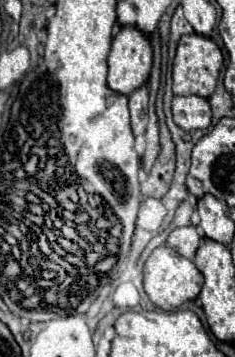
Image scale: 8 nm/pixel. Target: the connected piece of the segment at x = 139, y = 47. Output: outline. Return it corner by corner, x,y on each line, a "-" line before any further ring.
119,27
109,53
109,77
107,85
123,95
133,93
145,85
153,61
153,49
149,37
133,27

